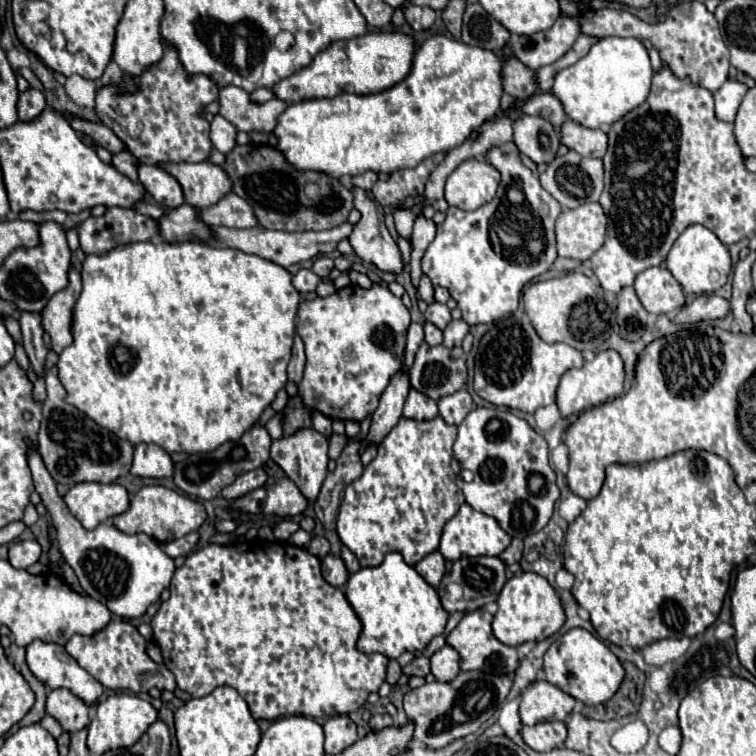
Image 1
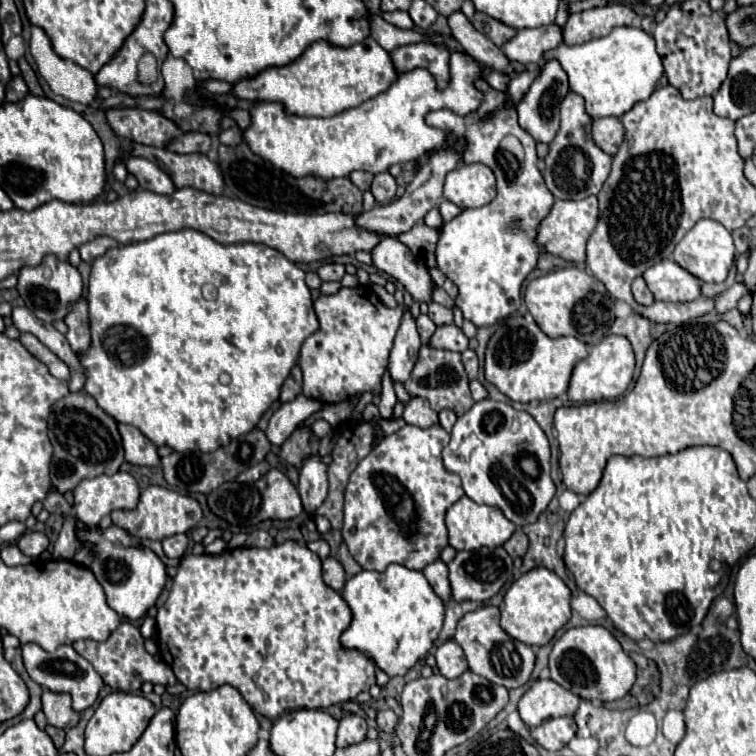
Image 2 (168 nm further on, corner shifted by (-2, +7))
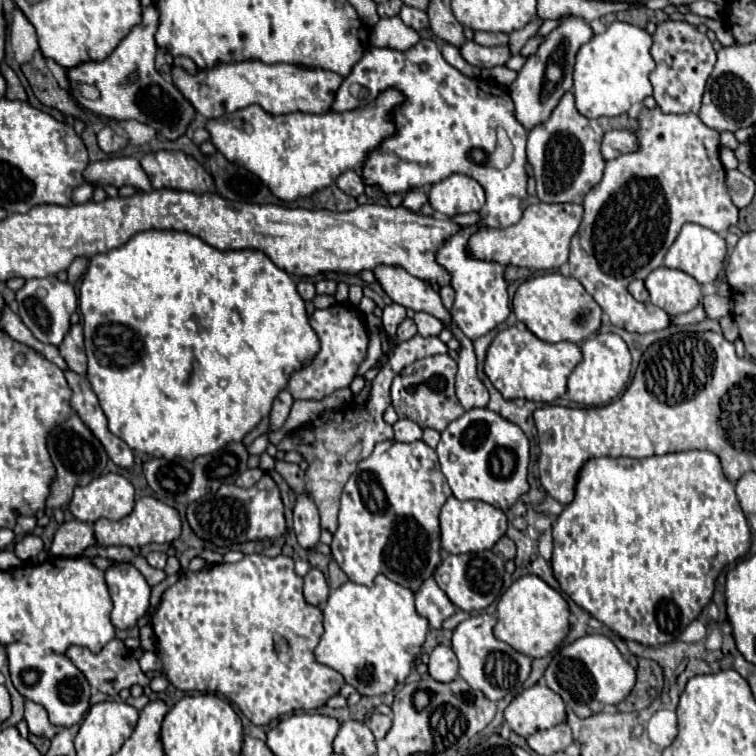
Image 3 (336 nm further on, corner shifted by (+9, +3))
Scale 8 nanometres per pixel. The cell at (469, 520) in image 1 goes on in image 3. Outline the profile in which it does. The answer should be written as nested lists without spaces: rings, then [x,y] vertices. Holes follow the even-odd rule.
[[[450,496],[440,512],[440,528],[442,528],[442,548],[446,552],[450,554],[482,552],[490,550],[506,534],[506,514],[500,508],[494,508],[478,500],[462,502]]]

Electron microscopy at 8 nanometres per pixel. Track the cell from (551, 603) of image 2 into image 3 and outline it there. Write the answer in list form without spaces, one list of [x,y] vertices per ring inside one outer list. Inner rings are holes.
[[[538,576],[518,578],[498,602],[498,624],[494,636],[530,658],[544,658],[556,650],[570,630],[568,602]]]

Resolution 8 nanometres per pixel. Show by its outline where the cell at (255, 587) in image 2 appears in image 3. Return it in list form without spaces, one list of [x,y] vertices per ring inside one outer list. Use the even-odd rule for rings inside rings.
[[[250,554],[250,556],[244,556],[236,564],[216,564],[208,572],[194,572],[190,576],[182,576],[174,586],[170,586],[162,594],[162,604],[160,604],[158,612],[152,616],[152,628],[154,628],[154,634],[158,638],[158,656],[164,664],[164,674],[176,688],[222,694],[228,702],[238,706],[240,712],[256,726],[270,724],[278,716],[288,714],[288,710],[314,710],[314,708],[320,708],[320,706],[326,704],[328,698],[336,696],[338,690],[344,686],[342,676],[336,670],[332,670],[324,664],[318,664],[314,660],[314,648],[318,646],[318,640],[322,636],[322,612],[316,606],[306,604],[304,594],[302,594],[302,578],[296,576],[296,572],[294,572],[294,560],[288,558],[288,556],[282,556],[282,554],[276,556],[276,558]]]

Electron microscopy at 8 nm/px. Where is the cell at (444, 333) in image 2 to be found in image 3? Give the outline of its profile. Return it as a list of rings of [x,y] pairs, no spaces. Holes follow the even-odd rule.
[[[416,334],[412,340],[398,342],[394,346],[394,354],[390,356],[388,364],[384,364],[384,368],[372,380],[372,390],[370,390],[368,402],[354,406],[356,414],[344,414],[346,408],[326,410],[314,422],[308,422],[306,426],[288,432],[282,438],[282,442],[276,446],[278,450],[284,450],[284,452],[286,450],[296,450],[308,462],[306,494],[314,500],[314,504],[316,504],[316,508],[320,512],[320,524],[322,524],[324,530],[328,530],[332,534],[336,532],[336,526],[338,526],[336,516],[338,516],[338,510],[340,510],[340,496],[342,496],[346,480],[352,476],[352,472],[356,470],[358,462],[362,458],[368,458],[378,442],[384,442],[384,440],[392,438],[392,426],[388,426],[382,420],[386,408],[390,406],[390,384],[392,384],[392,378],[402,368],[412,364],[414,360],[420,360],[424,356],[434,356],[434,354],[446,354],[446,352],[448,352],[446,344],[440,338],[436,338],[436,336],[422,338],[420,334]],[[352,448],[360,448],[356,460],[348,460],[346,458]]]

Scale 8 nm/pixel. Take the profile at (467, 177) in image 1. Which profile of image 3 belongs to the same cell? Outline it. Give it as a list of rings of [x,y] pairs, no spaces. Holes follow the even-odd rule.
[[[452,174],[446,180],[432,184],[428,202],[444,216],[456,216],[466,212],[478,212],[484,206],[482,186],[464,174]]]

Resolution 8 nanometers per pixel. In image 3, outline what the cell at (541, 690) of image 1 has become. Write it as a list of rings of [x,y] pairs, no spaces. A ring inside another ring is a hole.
[[[534,684],[508,704],[504,718],[518,736],[526,738],[538,730],[546,730],[564,722],[566,706],[562,698],[546,684]]]

